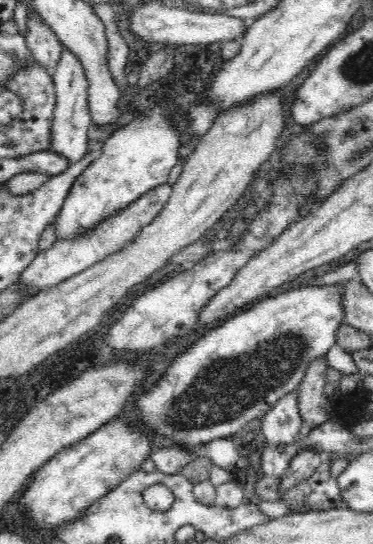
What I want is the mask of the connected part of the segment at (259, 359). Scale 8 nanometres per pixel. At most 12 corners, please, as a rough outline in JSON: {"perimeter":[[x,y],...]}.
{"perimeter":[[342,287],[253,301],[134,402],[185,447],[297,390],[344,321]]}

